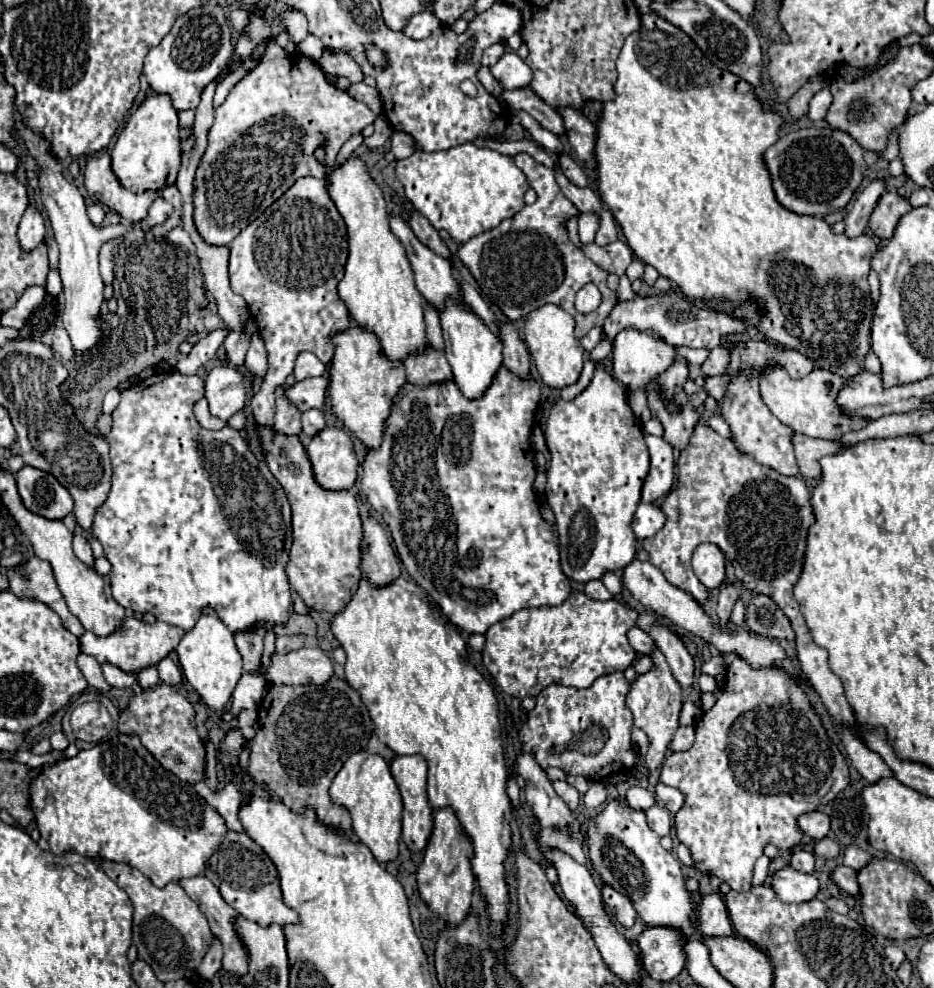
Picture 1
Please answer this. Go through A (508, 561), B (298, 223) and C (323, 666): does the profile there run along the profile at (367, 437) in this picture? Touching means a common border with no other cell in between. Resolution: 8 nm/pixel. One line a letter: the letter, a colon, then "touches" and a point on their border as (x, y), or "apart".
A: touches (388, 419)
B: touches (334, 342)
C: apart

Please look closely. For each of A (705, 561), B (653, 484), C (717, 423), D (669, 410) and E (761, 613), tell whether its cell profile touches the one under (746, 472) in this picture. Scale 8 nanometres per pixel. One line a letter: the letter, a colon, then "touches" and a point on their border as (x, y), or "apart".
A: touches (692, 557)
B: touches (673, 484)
C: touches (716, 431)
D: touches (691, 434)
E: touches (782, 611)

